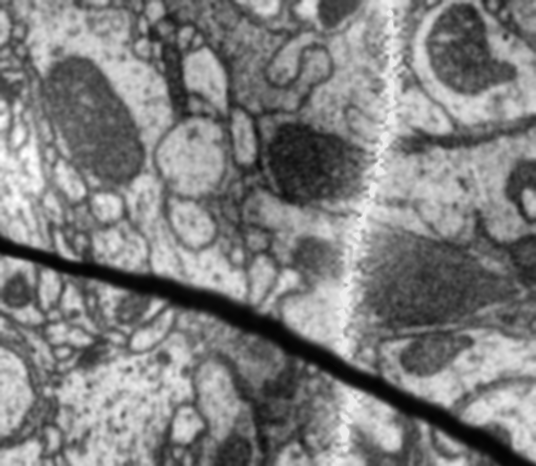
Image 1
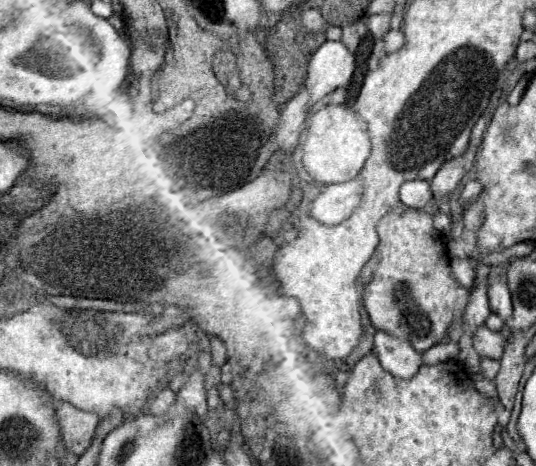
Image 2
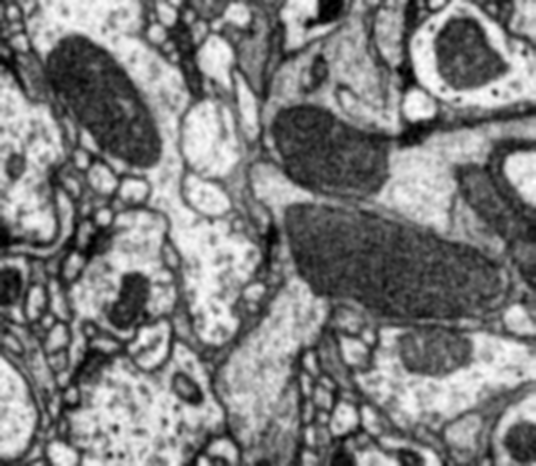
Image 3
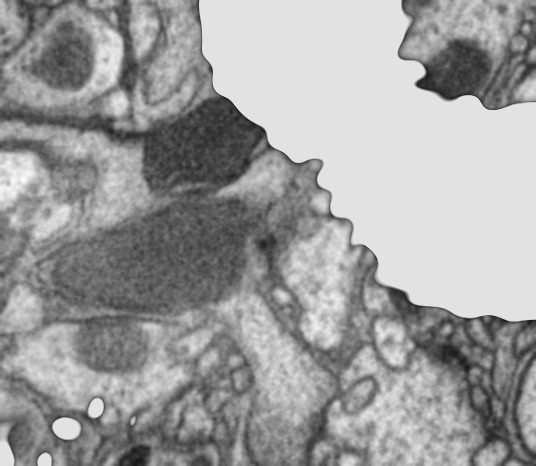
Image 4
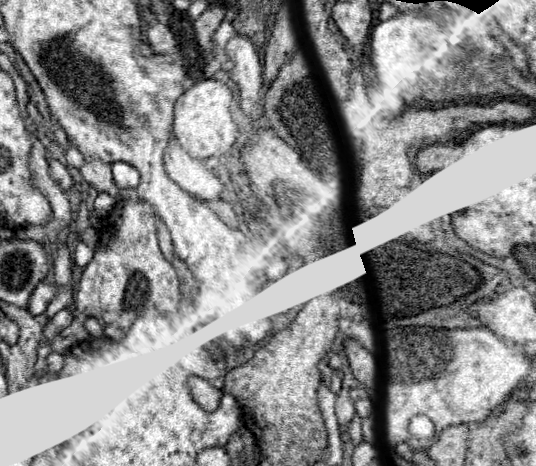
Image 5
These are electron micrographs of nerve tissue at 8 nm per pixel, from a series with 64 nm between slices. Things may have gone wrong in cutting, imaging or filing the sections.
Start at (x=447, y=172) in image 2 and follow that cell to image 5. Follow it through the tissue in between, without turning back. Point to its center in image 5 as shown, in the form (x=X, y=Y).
(x=98, y=175)

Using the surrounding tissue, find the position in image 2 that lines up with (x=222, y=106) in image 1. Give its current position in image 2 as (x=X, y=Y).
(x=309, y=99)

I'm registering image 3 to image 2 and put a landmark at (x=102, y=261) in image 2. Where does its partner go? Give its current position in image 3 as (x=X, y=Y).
(x=425, y=279)

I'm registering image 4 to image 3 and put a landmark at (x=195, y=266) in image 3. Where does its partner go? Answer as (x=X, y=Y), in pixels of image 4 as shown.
(x=342, y=268)

